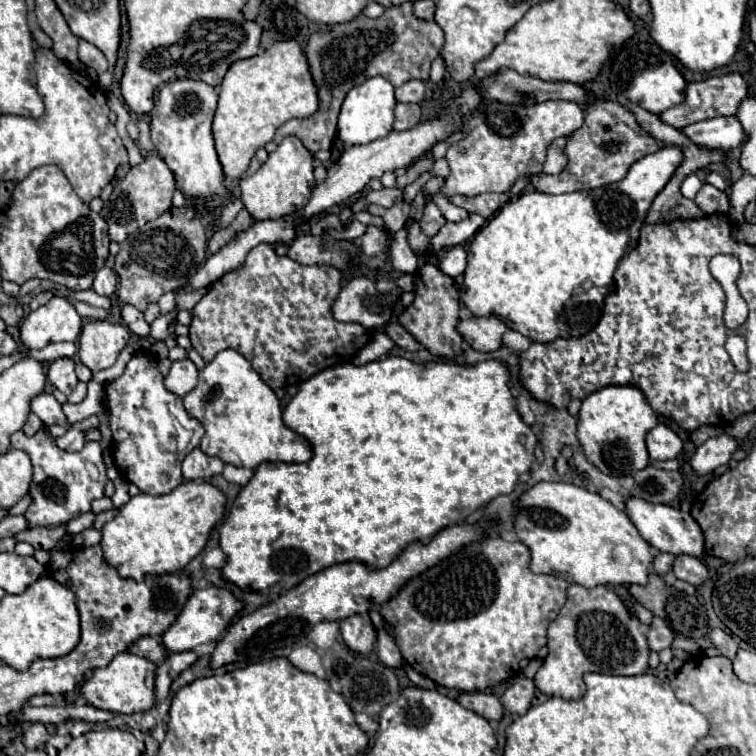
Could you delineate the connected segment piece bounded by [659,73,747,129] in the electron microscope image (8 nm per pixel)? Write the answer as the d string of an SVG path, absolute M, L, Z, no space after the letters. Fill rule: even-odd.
M727 73L727 75L715 75L707 77L699 83L689 83L685 89L685 101L663 111L659 117L661 121L673 125L675 129L683 129L685 125L703 121L703 119L713 119L713 117L729 117L737 113L737 107L741 105L743 99L747 99L747 83L739 73Z

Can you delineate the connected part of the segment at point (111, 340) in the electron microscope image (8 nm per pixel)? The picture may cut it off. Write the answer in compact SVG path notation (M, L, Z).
M89 321L79 335L79 359L93 373L115 363L119 351L129 341L129 329L109 321Z

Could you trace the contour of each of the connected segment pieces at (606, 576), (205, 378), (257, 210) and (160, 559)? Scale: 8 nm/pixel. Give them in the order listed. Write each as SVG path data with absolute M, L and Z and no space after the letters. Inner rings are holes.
M537 483L519 499L519 511L515 515L515 533L531 549L531 571L561 575L567 583L583 587L597 585L645 585L649 569L653 565L653 547L639 535L629 515L601 495L577 487L571 483Z
M233 349L217 353L217 357L199 371L199 383L183 401L185 409L205 427L201 449L225 463L255 469L263 461L305 463L313 455L309 441L285 427L281 403L273 389L253 371L251 363Z
M287 135L279 147L269 153L269 159L261 165L257 173L241 179L241 201L253 219L281 219L295 211L301 211L309 203L313 177L313 155L295 135Z
M183 481L171 493L159 497L139 493L101 529L105 559L119 569L121 577L131 577L135 581L141 581L145 573L163 575L181 571L205 549L213 527L225 515L225 503L225 493L207 481Z

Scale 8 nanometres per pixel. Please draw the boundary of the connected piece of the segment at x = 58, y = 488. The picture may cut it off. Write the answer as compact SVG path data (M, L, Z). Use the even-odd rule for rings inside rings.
M41 429L35 437L27 437L23 431L13 433L11 447L27 451L33 463L33 481L29 487L33 503L25 511L29 527L37 527L37 525L55 527L59 523L67 523L91 511L91 503L103 497L107 475L105 475L105 463L101 457L99 443L91 441L91 443L85 443L85 447L79 453L67 453L59 449L53 443L53 437L49 437Z

